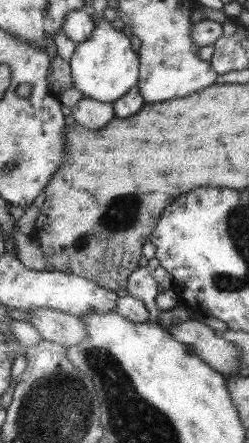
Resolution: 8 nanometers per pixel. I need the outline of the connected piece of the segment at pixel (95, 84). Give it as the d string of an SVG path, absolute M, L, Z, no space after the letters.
M101 17L97 19L89 39L76 45L68 63L72 86L95 101L113 103L135 86L138 78L138 55L131 49L129 38Z

